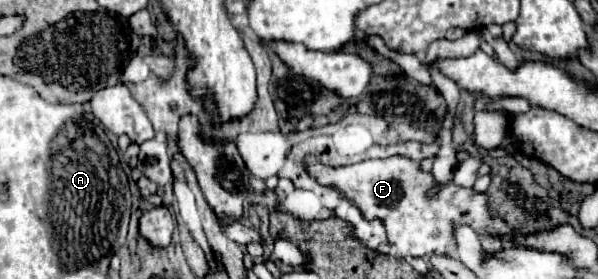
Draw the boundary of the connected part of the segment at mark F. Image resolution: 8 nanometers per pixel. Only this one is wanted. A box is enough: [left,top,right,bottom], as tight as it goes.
[307,156,509,258]

